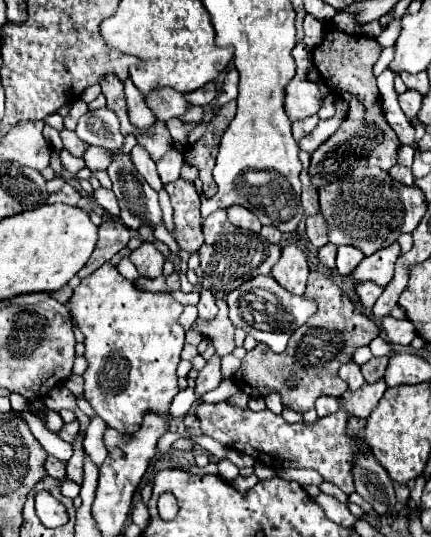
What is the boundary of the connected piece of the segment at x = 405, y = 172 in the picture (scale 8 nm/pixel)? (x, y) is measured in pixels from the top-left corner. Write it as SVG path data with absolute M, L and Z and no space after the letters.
M395 165L393 169L389 169L391 177L405 183L405 185L413 185L413 173L409 167L403 167L403 165Z

